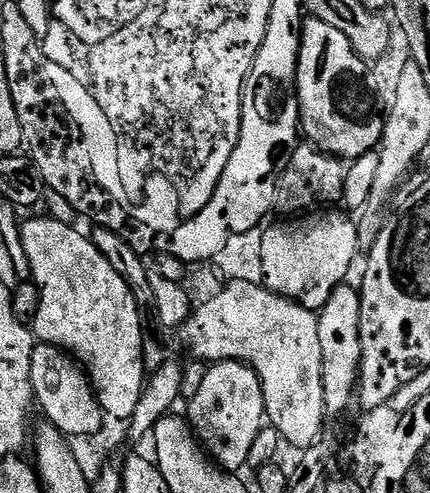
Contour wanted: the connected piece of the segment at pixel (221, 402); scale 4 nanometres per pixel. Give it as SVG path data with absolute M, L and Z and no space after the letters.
M240 361L211 364L204 375L204 383L200 383L199 390L196 391L196 395L188 399L187 405L187 421L207 454L226 472L236 473L240 471L238 469L246 467L250 460L251 449L266 421L263 387L254 369Z

